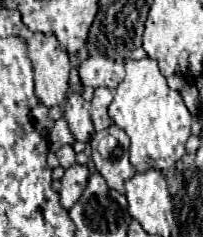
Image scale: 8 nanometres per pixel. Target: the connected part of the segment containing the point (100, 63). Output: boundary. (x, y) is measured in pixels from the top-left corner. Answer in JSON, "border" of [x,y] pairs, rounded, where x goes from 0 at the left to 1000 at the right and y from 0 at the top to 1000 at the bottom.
{"border":[[[448,236],[399,270],[389,321],[409,363],[448,363],[448,371],[517,363],[537,380],[567,380],[616,329],[616,287],[567,253],[507,236]]]}

